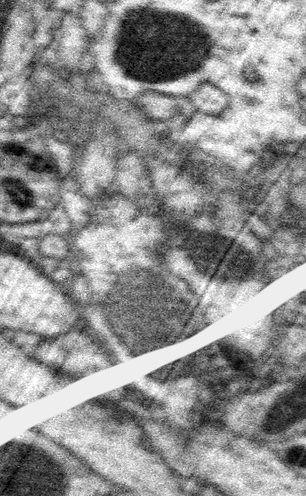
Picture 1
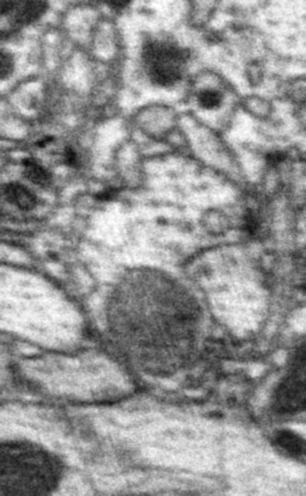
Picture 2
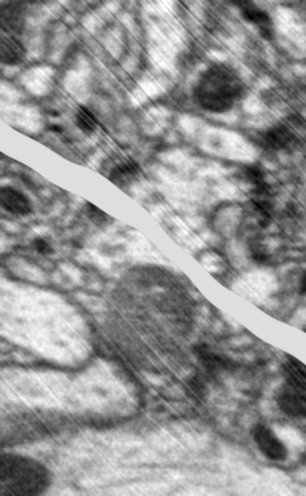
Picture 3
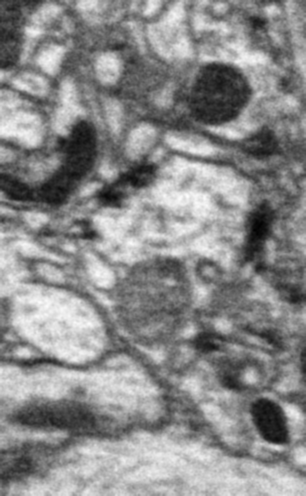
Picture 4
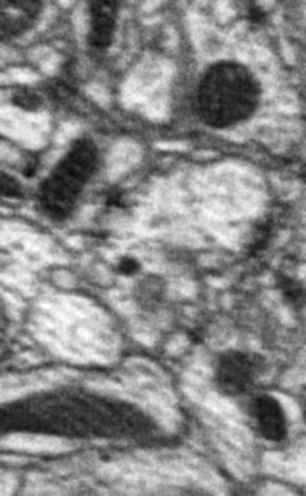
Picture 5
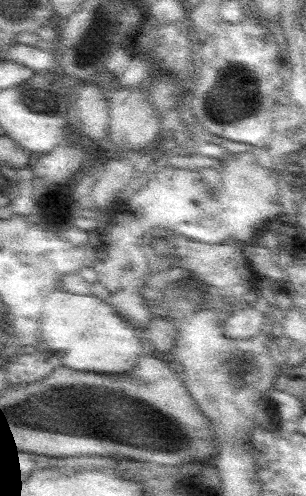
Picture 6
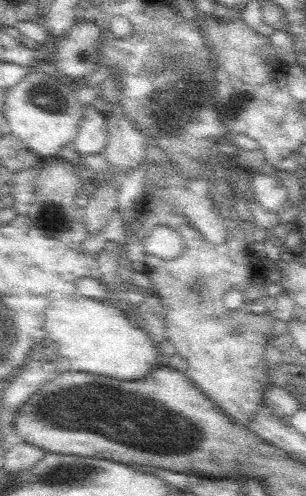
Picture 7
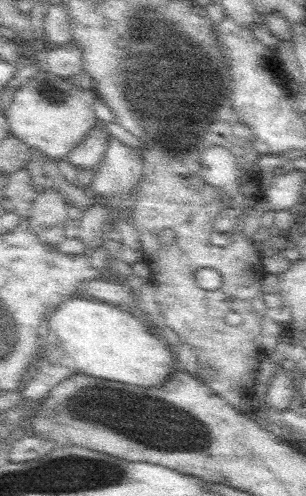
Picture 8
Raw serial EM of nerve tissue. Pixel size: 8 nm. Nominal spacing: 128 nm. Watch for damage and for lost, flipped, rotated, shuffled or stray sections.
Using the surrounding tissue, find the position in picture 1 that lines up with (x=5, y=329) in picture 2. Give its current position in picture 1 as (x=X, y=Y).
(x=2, y=323)

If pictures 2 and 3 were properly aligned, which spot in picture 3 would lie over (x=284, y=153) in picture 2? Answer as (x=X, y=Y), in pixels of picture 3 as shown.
(x=292, y=139)

